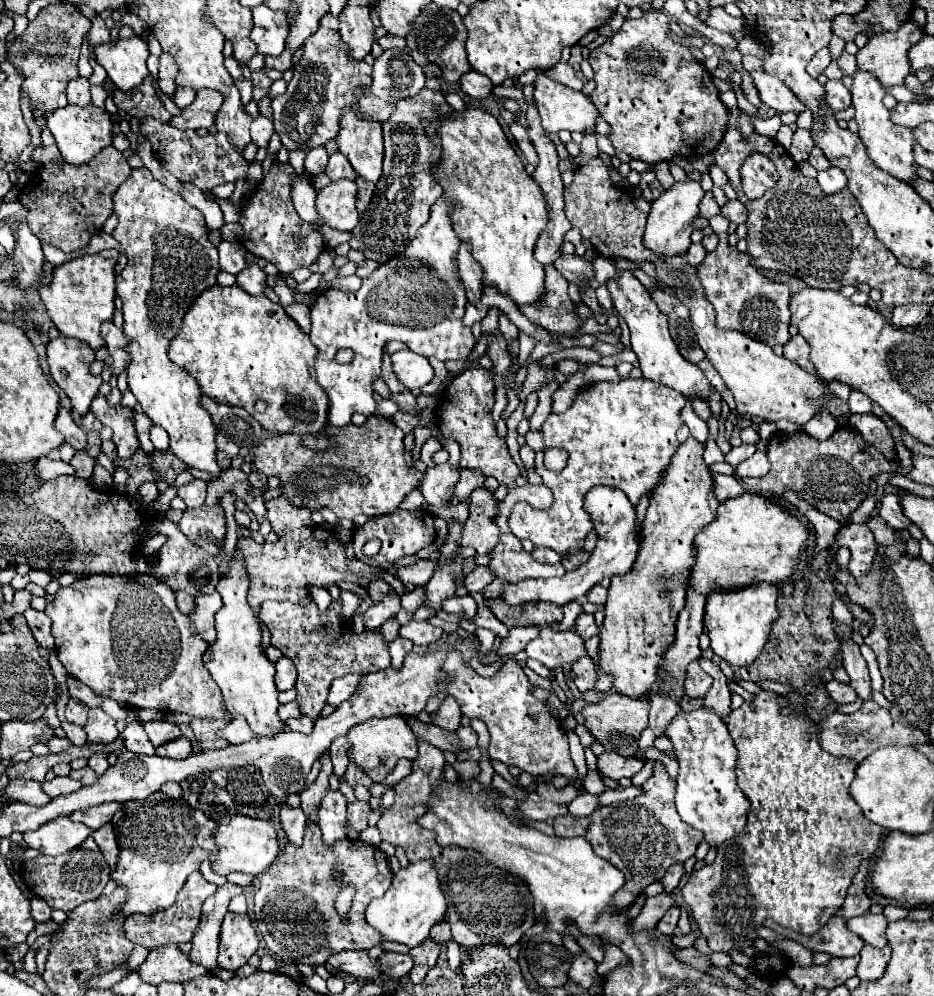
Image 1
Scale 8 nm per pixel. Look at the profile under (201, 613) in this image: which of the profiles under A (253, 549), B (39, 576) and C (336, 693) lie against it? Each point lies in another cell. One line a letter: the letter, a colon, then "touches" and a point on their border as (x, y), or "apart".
A: apart
B: apart
C: apart

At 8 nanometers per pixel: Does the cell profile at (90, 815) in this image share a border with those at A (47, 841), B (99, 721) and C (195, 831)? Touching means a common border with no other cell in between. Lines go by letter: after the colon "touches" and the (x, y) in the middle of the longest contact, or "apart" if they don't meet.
A: touches (80, 823)
B: apart
C: touches (115, 812)

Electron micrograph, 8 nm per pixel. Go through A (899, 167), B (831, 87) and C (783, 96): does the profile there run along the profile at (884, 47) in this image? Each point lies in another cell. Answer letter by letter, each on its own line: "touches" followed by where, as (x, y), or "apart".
A: touches (873, 76)
B: apart
C: apart

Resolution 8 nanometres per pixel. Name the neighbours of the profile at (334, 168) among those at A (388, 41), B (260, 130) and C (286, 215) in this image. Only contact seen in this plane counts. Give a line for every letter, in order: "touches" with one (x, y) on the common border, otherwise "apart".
A: apart
B: apart
C: apart

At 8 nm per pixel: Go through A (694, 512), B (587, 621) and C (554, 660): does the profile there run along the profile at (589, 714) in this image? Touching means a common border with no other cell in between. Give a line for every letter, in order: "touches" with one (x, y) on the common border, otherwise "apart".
A: touches (629, 696)
B: apart
C: apart

